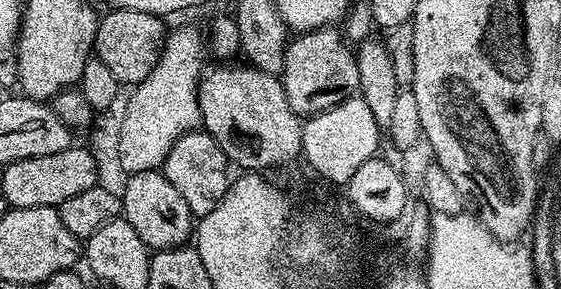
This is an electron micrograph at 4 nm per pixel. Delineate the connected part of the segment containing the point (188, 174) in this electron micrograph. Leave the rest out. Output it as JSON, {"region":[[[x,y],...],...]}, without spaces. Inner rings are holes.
{"region":[[[195,130],[182,135],[168,152],[164,171],[168,182],[176,186],[180,198],[188,202],[188,210],[196,218],[212,214],[212,210],[220,206],[220,198],[224,198],[232,179],[232,165],[226,159],[224,150],[220,150],[216,138],[208,135],[205,130]]]}

